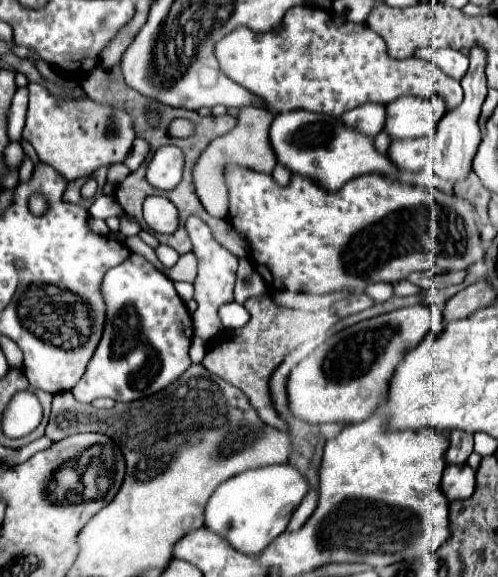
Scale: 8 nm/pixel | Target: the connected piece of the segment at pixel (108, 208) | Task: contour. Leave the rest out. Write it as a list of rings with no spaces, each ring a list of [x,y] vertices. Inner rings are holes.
[[[98,196],[96,200],[94,200],[94,204],[90,206],[90,216],[94,216],[94,218],[102,218],[102,220],[106,220],[106,218],[110,218],[110,216],[122,216],[124,212],[122,212],[122,208],[118,208],[118,202],[114,200],[114,196]]]

